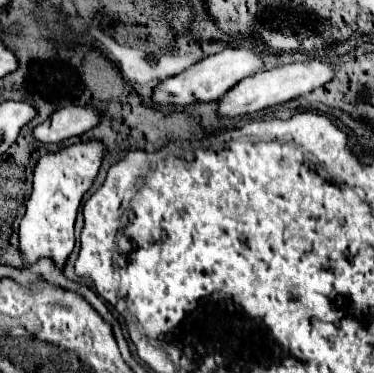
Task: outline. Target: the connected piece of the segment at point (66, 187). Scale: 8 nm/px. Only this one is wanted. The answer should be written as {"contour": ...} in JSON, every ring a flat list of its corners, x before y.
{"contour":[[87,139,59,151,49,151,37,159,33,193,27,201,27,213,19,225,19,253,23,267,35,265,39,259,51,259,59,271,65,267,65,261,75,247,73,225,79,203,93,185,105,153,107,149,103,141]]}

